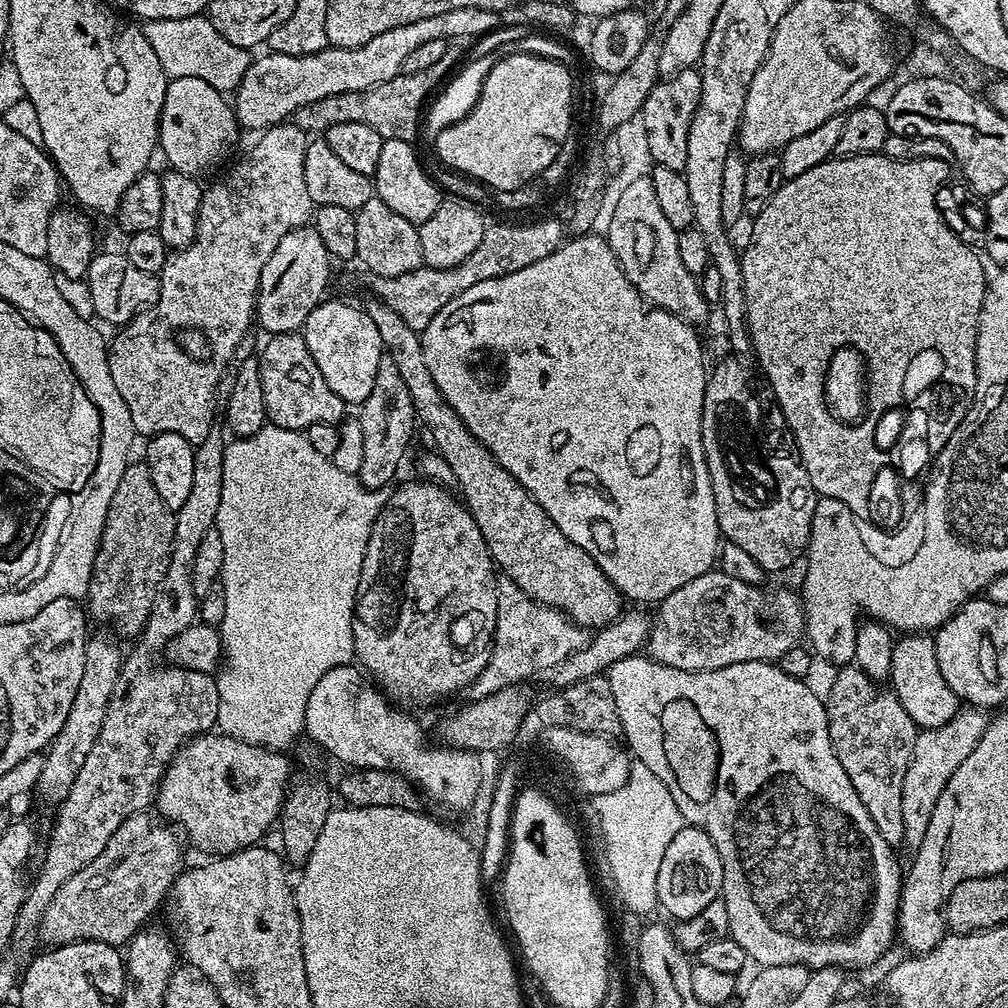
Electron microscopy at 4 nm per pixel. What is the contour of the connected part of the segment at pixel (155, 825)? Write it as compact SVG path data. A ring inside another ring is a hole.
M148 810L136 812L126 818L126 822L122 822L122 826L118 826L118 830L110 834L106 850L102 850L102 854L98 854L98 858L94 858L90 866L78 870L78 874L74 874L74 878L70 878L70 882L66 882L62 890L54 894L54 902L50 902L46 914L42 914L39 943L55 946L93 940L117 946L127 945L128 941L149 923L148 916L155 914L156 907L165 903L176 877L182 871L182 865L185 863L184 852L180 849L181 837L178 832L176 837L175 831L177 832L177 829L169 821Z

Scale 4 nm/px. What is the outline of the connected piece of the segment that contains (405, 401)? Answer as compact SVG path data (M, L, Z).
M391 354L380 358L378 374L374 378L374 390L370 390L370 398L359 405L358 418L362 422L362 466L358 473L361 484L373 490L387 489L387 484L396 476L404 455L408 452L408 443L418 429L418 417L414 410L414 402L410 398L410 390L406 390L406 381L398 366L394 366Z

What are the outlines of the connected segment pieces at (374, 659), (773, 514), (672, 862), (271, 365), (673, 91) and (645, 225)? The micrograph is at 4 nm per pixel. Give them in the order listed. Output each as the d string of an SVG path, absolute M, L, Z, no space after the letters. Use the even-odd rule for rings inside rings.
M419 482L420 484L404 484L397 490L393 496L389 495L384 502L383 510L378 514L378 518L374 522L372 527L372 533L370 534L370 542L366 546L366 558L362 562L362 574L360 575L360 581L358 582L358 590L356 591L356 611L354 613L354 619L352 622L352 637L354 638L354 650L356 651L355 659L358 661L359 667L363 669L365 673L378 685L381 692L388 697L389 701L395 702L400 706L408 706L404 704L432 704L435 700L444 700L447 696L452 696L455 692L471 689L472 685L476 683L477 678L482 674L482 670L486 670L488 660L492 656L492 642L496 638L496 589L498 587L498 569L493 561L492 555L488 553L488 547L486 542L482 538L482 530L478 530L478 522L474 522L471 512L467 507L455 495L451 496L447 487L441 486L433 482ZM471 612L480 612L480 625L476 628L476 633L472 636L472 641L469 642L468 648L459 648L458 645L452 641L452 627L459 622L463 616L468 616Z
M728 354L725 360L720 360L708 374L708 385L706 386L706 394L704 395L704 409L702 410L702 446L704 447L704 461L708 467L710 474L710 482L714 490L714 506L718 514L718 526L720 527L721 537L727 543L734 546L740 546L754 558L760 567L764 568L765 573L780 572L783 568L788 568L796 559L805 555L808 547L808 539L810 538L810 526L814 518L814 506L818 499L814 486L810 482L810 474L804 469L796 450L796 440L792 436L792 432L788 428L786 418L782 414L782 410L776 407L775 403L763 400L758 393L752 389L752 372L743 364L743 359L737 358L735 355Z
M686 826L674 834L674 839L670 841L670 846L666 846L666 855L662 858L662 867L658 870L658 904L661 909L672 915L676 920L694 918L710 902L714 902L721 895L724 886L724 871L722 870L722 858L714 846L714 842L709 838L702 828Z
M277 332L267 337L268 345L264 353L258 356L262 374L262 394L266 394L266 414L269 421L280 428L289 428L295 432L307 430L318 422L339 425L345 419L346 405L322 378L318 362L310 358L300 332Z
M695 67L683 68L673 76L661 79L653 86L644 102L644 136L648 139L648 152L656 164L683 172L686 166L686 142L690 138L690 122L702 94L702 78Z
M644 178L630 181L621 190L608 220L606 239L626 278L649 305L665 308L689 324L700 326L708 316L710 305L700 292L697 277L692 276L690 270L682 266L682 258L678 258L677 231L670 222L666 222L666 214L662 214L658 206L651 179Z

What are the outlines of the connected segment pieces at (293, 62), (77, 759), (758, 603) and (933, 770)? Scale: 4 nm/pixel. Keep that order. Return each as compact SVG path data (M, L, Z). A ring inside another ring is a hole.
M462 6L462 10L446 10L446 14L434 14L434 18L418 18L406 26L394 26L386 34L378 34L370 42L357 48L323 48L312 56L291 56L268 52L256 56L240 85L234 89L236 122L241 129L263 130L285 123L291 112L316 104L327 96L340 96L343 92L363 94L380 84L390 82L404 72L404 63L413 50L425 42L445 39L449 42L468 42L473 38L493 32L498 27L497 13L474 6Z
M96 635L89 639L82 666L82 682L78 682L78 694L74 694L74 706L70 706L70 714L66 714L62 730L58 730L58 734L46 749L42 774L34 792L42 799L49 800L52 806L59 805L60 801L70 794L70 786L74 786L74 778L78 770L82 770L86 754L90 754L90 749L94 747L94 738L98 738L98 730L102 730L102 722L117 695L116 683L120 680L120 667L124 664L124 656L115 644L117 641L112 640Z
M721 570L678 586L674 594L659 601L660 621L656 620L649 630L647 655L660 664L687 672L709 672L738 662L779 662L805 635L804 605L797 593L795 596L780 588L776 592L776 608L767 608L762 592Z
M975 706L961 707L960 711L946 726L934 726L917 731L914 742L914 754L910 758L910 766L906 766L906 779L902 781L902 826L904 827L903 847L914 850L922 846L922 838L926 838L926 826L930 826L930 818L934 814L934 806L938 806L938 798L942 798L942 790L946 790L946 782L954 778L954 770L970 758L970 750L978 746L982 734L988 728L989 717Z

